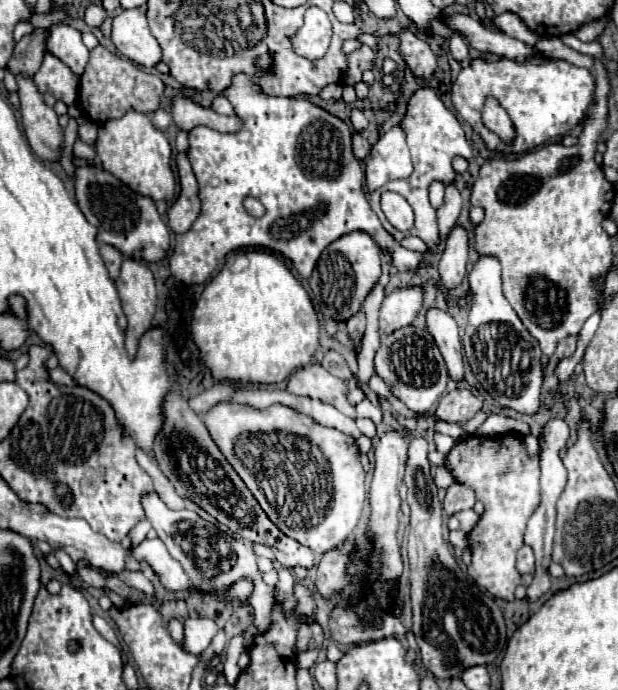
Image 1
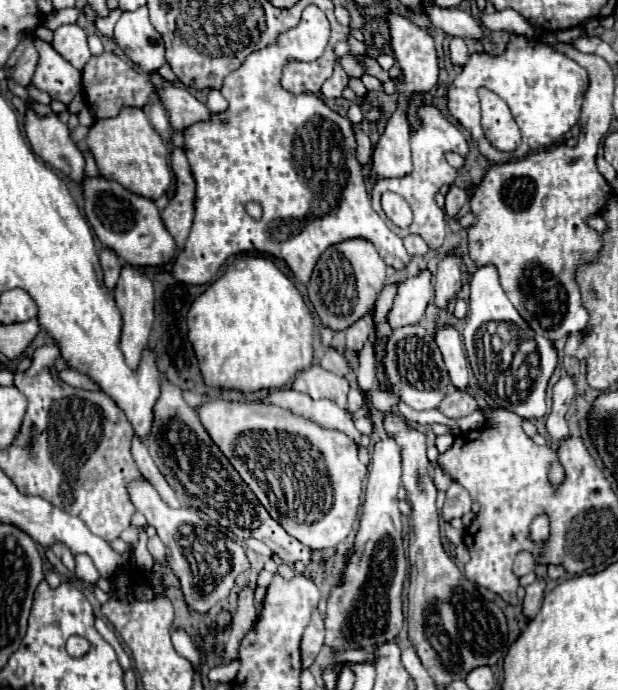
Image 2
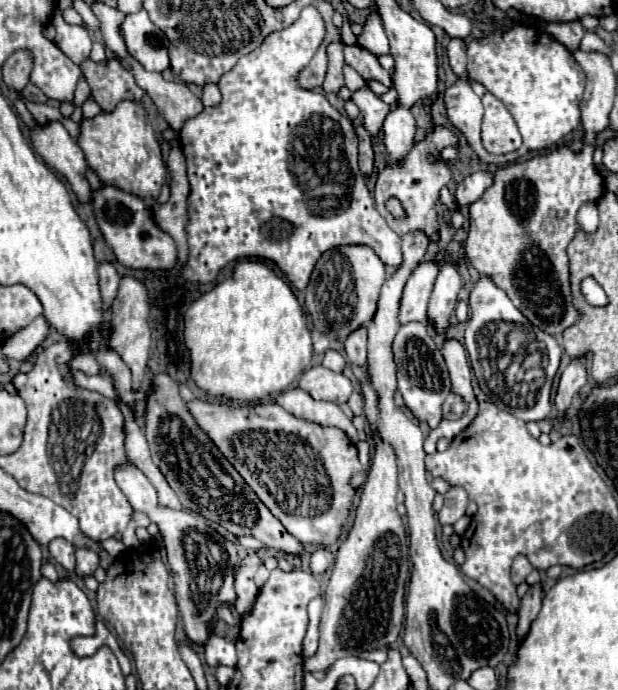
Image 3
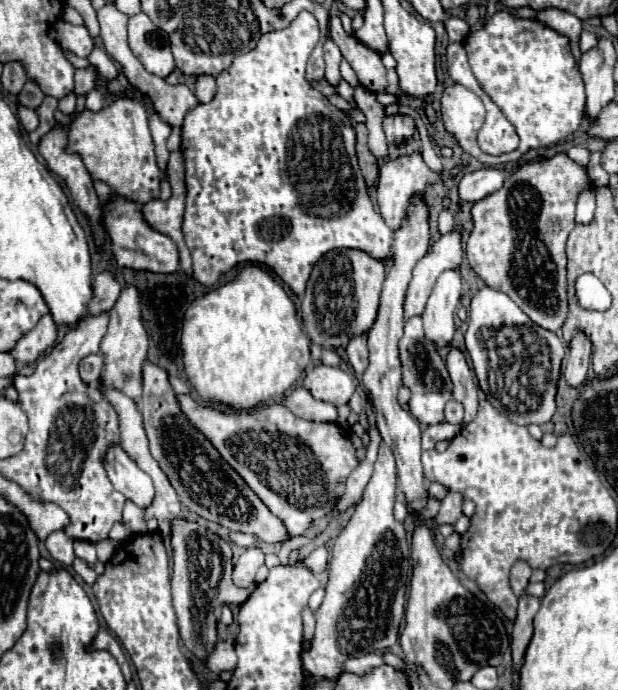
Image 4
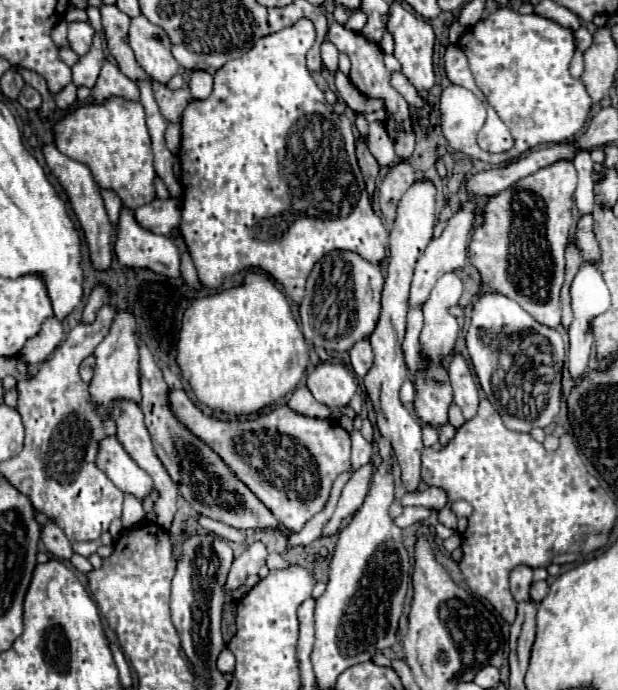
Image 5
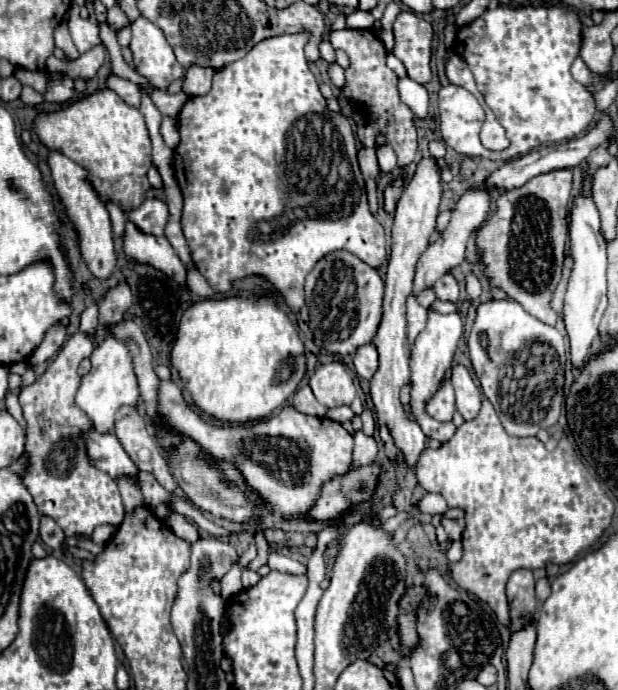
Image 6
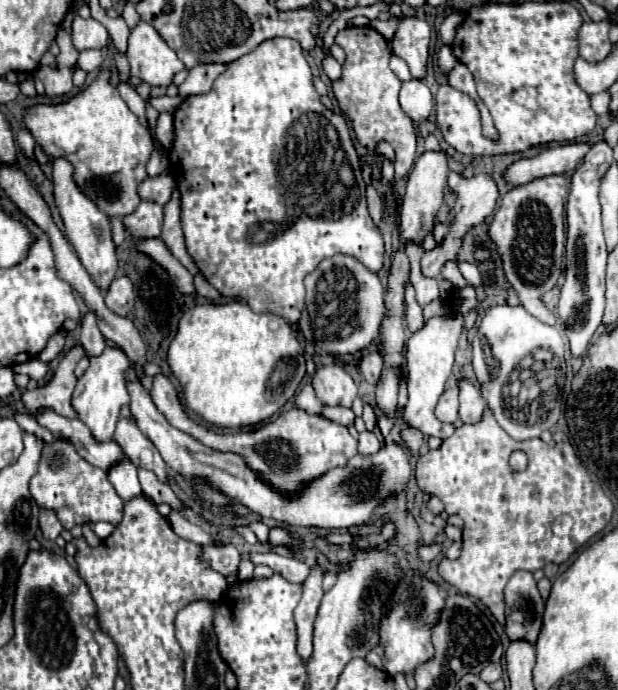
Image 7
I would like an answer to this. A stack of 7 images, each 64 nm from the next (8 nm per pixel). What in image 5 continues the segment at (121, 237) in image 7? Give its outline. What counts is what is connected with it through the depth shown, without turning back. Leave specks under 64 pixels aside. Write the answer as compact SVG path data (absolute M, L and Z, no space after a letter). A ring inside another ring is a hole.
M102 190L102 198L104 198L104 204L106 204L106 212L110 216L110 222L114 226L118 226L118 216L120 216L120 210L122 210L120 198L110 190Z

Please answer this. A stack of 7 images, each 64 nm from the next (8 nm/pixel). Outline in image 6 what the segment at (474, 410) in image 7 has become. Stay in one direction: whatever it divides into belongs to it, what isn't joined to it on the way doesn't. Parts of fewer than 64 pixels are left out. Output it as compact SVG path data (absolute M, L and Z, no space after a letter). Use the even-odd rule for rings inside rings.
M464 366L452 368L452 386L456 390L458 412L462 412L464 420L474 420L480 412L482 394L480 394L478 386L472 382L472 378Z

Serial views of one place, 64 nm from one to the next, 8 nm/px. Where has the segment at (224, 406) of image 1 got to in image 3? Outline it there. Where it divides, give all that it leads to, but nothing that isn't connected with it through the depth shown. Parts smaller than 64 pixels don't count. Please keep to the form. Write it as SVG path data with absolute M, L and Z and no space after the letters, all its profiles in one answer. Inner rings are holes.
M190 400L186 404L192 416L196 416L196 424L204 428L204 432L224 454L224 458L238 470L244 482L256 492L256 496L264 502L264 506L284 524L284 528L294 538L298 538L302 544L328 546L342 536L346 516L356 496L356 490L350 486L350 476L364 470L364 466L358 460L356 446L342 430L300 420L290 412L286 412L276 402L256 404L256 406L248 406L248 404L228 406L228 404Z

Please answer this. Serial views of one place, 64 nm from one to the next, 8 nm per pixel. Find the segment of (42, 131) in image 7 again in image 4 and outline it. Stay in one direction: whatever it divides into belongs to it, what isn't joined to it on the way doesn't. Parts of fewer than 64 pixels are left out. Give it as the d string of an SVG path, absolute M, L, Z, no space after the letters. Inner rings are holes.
M120 96L98 112L84 110L74 116L66 128L66 152L78 154L94 180L106 182L118 196L142 204L144 194L158 198L160 194L160 168L154 156L154 142L148 128L148 114L140 100Z

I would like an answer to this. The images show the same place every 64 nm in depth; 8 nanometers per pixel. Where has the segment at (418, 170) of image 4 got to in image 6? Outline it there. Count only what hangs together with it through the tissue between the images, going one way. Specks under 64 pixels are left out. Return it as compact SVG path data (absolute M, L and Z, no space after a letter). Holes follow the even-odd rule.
M394 182L392 186L386 188L386 192L384 192L384 208L386 208L386 212L394 212L402 188L404 188L404 182Z

